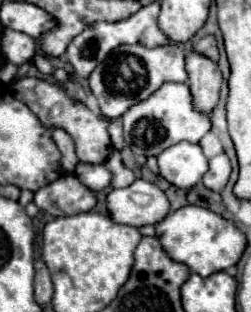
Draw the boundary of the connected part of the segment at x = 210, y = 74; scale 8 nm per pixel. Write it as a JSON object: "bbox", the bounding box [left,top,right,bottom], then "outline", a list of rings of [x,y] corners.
{"bbox":[186,51,222,115],"outline":[[[190,51],[186,55],[186,71],[196,111],[210,115],[218,103],[222,85],[222,73],[218,71],[218,65],[208,57]]]}

